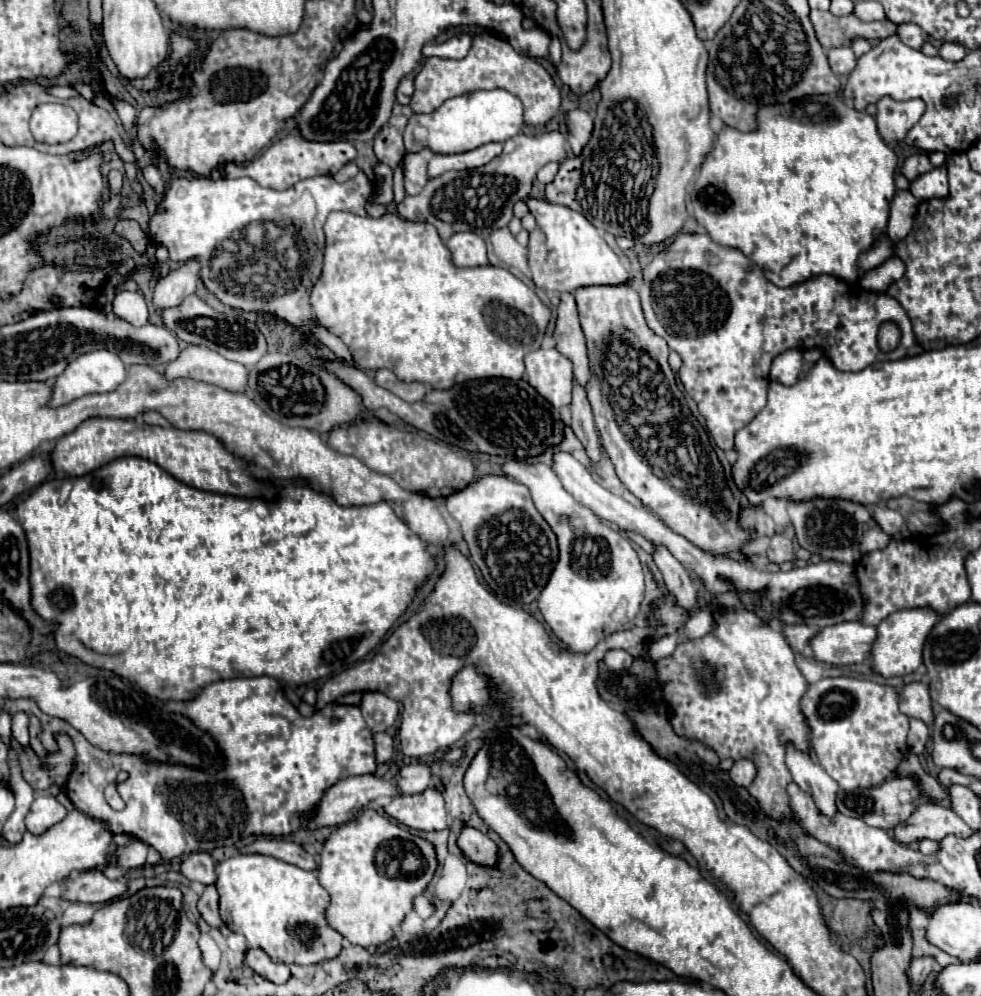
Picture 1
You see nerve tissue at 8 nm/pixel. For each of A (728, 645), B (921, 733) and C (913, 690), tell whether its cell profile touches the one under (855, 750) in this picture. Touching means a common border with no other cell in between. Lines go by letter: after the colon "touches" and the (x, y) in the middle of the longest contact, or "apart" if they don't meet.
A: touches (804, 717)
B: touches (907, 736)
C: touches (899, 706)

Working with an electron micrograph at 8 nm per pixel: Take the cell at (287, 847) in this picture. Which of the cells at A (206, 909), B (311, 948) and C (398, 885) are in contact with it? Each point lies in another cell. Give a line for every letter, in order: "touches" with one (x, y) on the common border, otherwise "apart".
A: apart
B: touches (279, 859)
C: touches (317, 864)

